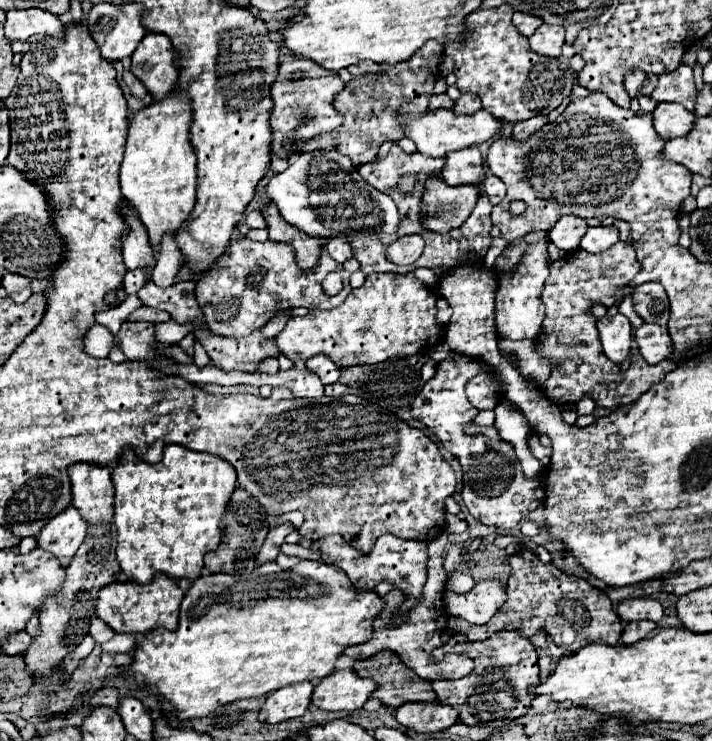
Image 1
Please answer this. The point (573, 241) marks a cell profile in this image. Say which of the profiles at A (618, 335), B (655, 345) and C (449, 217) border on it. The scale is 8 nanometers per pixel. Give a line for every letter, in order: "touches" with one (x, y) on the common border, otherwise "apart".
A: apart
B: apart
C: apart

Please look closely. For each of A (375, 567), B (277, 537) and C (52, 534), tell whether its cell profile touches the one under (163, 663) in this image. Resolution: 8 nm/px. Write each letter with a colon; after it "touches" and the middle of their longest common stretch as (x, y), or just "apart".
A: touches (350, 580)
B: touches (265, 562)
C: apart

